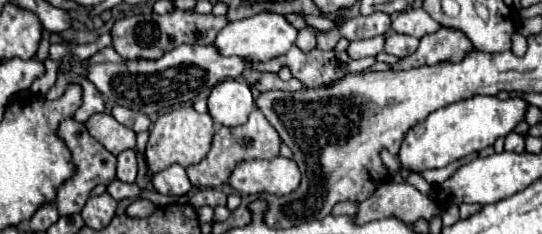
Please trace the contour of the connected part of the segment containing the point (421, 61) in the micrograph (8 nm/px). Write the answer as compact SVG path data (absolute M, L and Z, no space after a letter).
M441 27L437 33L425 35L413 55L391 65L395 71L405 71L421 65L435 65L439 61L461 61L465 53L473 49L471 41L461 33L447 27Z

